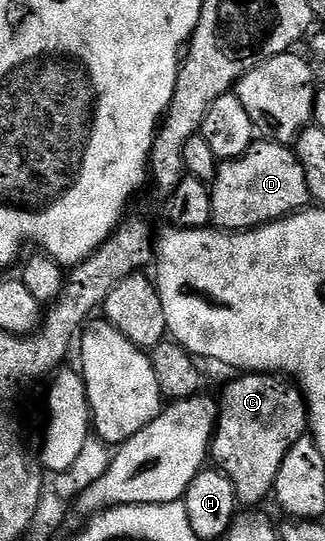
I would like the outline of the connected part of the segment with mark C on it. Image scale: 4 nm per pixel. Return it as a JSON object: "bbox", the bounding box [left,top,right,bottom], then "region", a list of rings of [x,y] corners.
{"bbox":[211,374,309,506],"region":[[[241,374],[238,380],[233,380],[221,392],[219,396],[219,407],[216,412],[217,428],[213,432],[213,442],[211,445],[211,456],[215,461],[216,467],[220,472],[228,478],[231,486],[235,486],[235,494],[238,501],[245,506],[261,506],[265,499],[273,496],[273,487],[275,486],[275,478],[279,478],[279,466],[283,466],[283,458],[287,458],[287,450],[291,450],[291,446],[295,446],[295,442],[299,442],[301,436],[306,435],[309,427],[309,405],[305,402],[305,396],[300,388],[293,383],[292,380],[280,374]]]}

